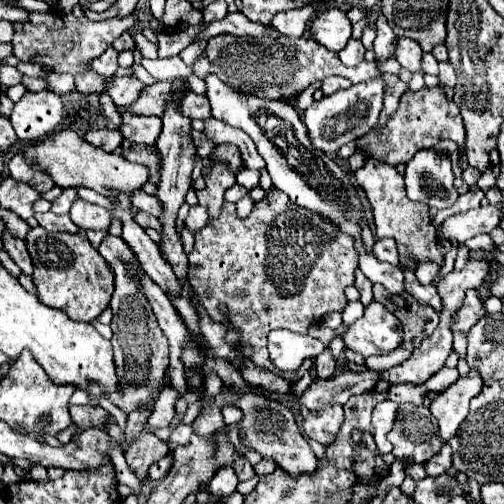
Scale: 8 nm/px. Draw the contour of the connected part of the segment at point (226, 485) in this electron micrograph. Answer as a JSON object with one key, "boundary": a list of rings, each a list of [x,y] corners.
{"boundary":[[[221,466],[221,468],[213,474],[213,478],[211,478],[211,482],[209,482],[209,490],[211,490],[211,494],[215,494],[215,496],[229,496],[229,494],[235,492],[235,486],[237,486],[237,484],[239,484],[239,480],[237,480],[235,470],[233,470],[231,466]]]}

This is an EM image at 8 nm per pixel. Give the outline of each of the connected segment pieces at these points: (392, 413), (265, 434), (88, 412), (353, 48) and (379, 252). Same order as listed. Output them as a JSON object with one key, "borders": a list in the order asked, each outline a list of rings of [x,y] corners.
{"borders":[[[[385,400],[379,404],[373,412],[373,426],[375,426],[375,444],[381,454],[389,454],[393,450],[393,444],[387,440],[387,434],[393,430],[393,422],[397,416],[397,404],[391,400]]],[[[245,392],[235,406],[243,412],[243,418],[239,422],[239,440],[247,450],[259,452],[263,458],[273,460],[283,470],[291,472],[291,476],[299,476],[303,472],[315,472],[317,458],[311,452],[309,444],[299,434],[293,412],[287,404],[277,400],[267,400],[259,392]]],[[[69,406],[71,418],[77,424],[77,428],[91,428],[91,426],[105,426],[109,412],[103,408],[91,408],[91,406]]],[[[351,38],[346,47],[341,50],[338,55],[344,65],[355,67],[361,62],[361,60],[363,60],[363,56],[365,56],[365,48],[363,48],[361,40]]],[[[377,240],[377,242],[375,242],[375,248],[373,248],[373,254],[375,254],[375,258],[381,260],[381,262],[399,264],[397,248],[395,248],[395,242],[393,242],[393,240]]]]}

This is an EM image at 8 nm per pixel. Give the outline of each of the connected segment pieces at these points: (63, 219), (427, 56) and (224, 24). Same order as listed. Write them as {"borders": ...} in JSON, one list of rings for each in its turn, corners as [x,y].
{"borders":[[[[45,212],[45,214],[35,214],[39,226],[43,226],[49,232],[79,232],[79,228],[73,224],[73,220],[69,218],[69,214],[63,216],[55,216],[53,212]]],[[[423,52],[423,60],[421,60],[421,70],[425,72],[425,74],[431,74],[431,76],[437,76],[439,74],[439,70],[437,70],[437,60],[435,60],[435,56],[431,54],[431,52]]],[[[235,12],[235,14],[227,14],[223,20],[217,20],[217,22],[209,22],[209,24],[203,24],[201,26],[201,32],[195,36],[195,40],[209,40],[213,36],[219,36],[219,34],[231,34],[231,36],[277,36],[279,32],[273,30],[273,28],[265,28],[261,24],[255,24],[251,20],[247,20],[241,12]]]]}

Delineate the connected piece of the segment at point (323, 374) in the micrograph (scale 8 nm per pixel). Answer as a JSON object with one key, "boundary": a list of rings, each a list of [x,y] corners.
{"boundary":[[[325,348],[325,352],[321,352],[321,354],[315,358],[315,368],[317,368],[319,378],[329,378],[329,376],[333,376],[335,366],[337,366],[337,362],[335,362],[335,356],[331,354],[329,348]]]}

